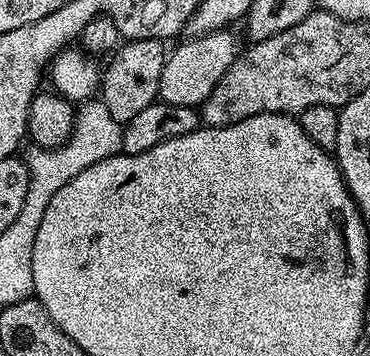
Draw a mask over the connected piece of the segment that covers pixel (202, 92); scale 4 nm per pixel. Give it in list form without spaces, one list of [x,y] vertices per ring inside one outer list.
[[[219,31],[217,33],[205,33],[202,37],[191,36],[190,41],[186,41],[183,45],[178,45],[166,57],[166,62],[162,65],[162,70],[156,73],[156,93],[161,100],[172,103],[176,107],[201,107],[206,102],[208,95],[212,95],[212,91],[216,87],[216,83],[220,83],[220,79],[224,79],[224,75],[233,67],[235,61],[240,56],[240,48],[238,49],[238,41],[230,34],[230,31]]]

